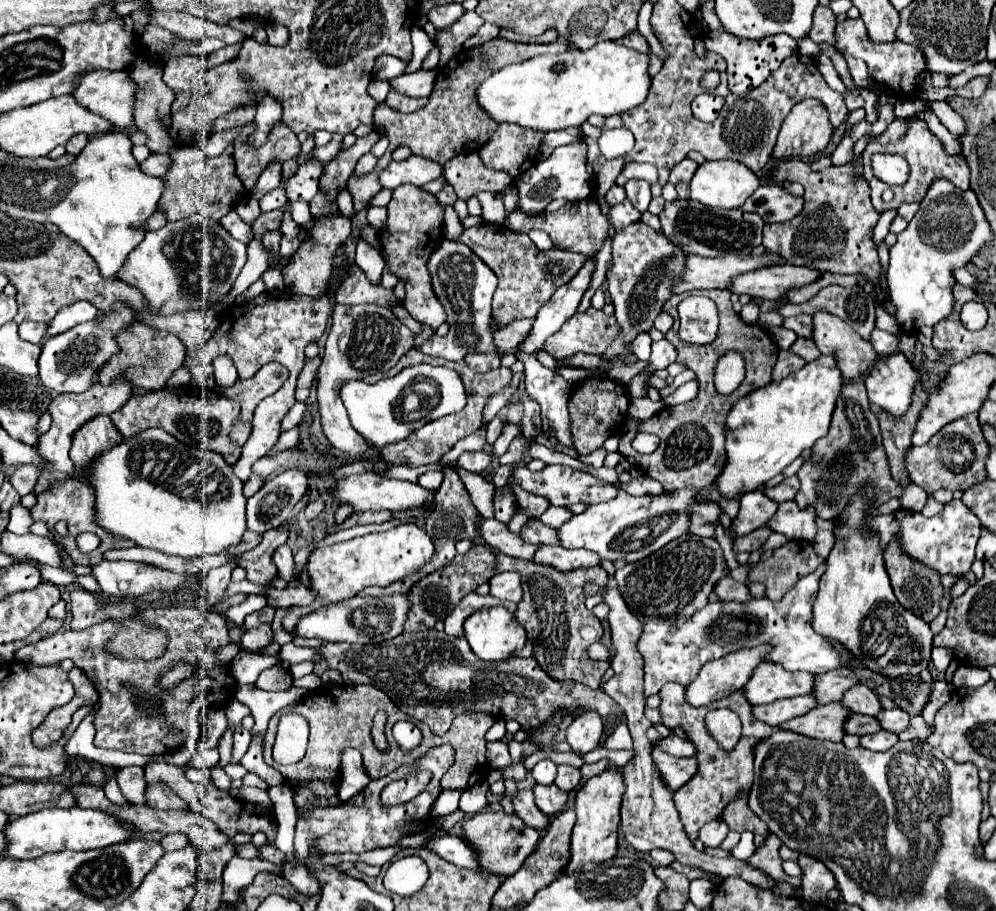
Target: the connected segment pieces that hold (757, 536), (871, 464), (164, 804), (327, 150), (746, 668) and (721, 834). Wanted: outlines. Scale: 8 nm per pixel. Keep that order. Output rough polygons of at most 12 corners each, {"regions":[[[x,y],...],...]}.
{"regions":[[[757,528],[733,542],[733,552],[755,552],[769,538],[767,528]],[[843,380],[795,502],[823,520],[857,494],[921,512],[893,480],[861,380]],[[161,784],[147,786],[145,796],[153,808],[189,810],[175,792]],[[341,134],[313,150],[313,158],[323,162],[333,160],[339,154]],[[769,648],[707,662],[685,686],[693,708],[721,700],[749,680]],[[711,820],[699,830],[699,840],[719,847],[729,828],[725,822]]]}

